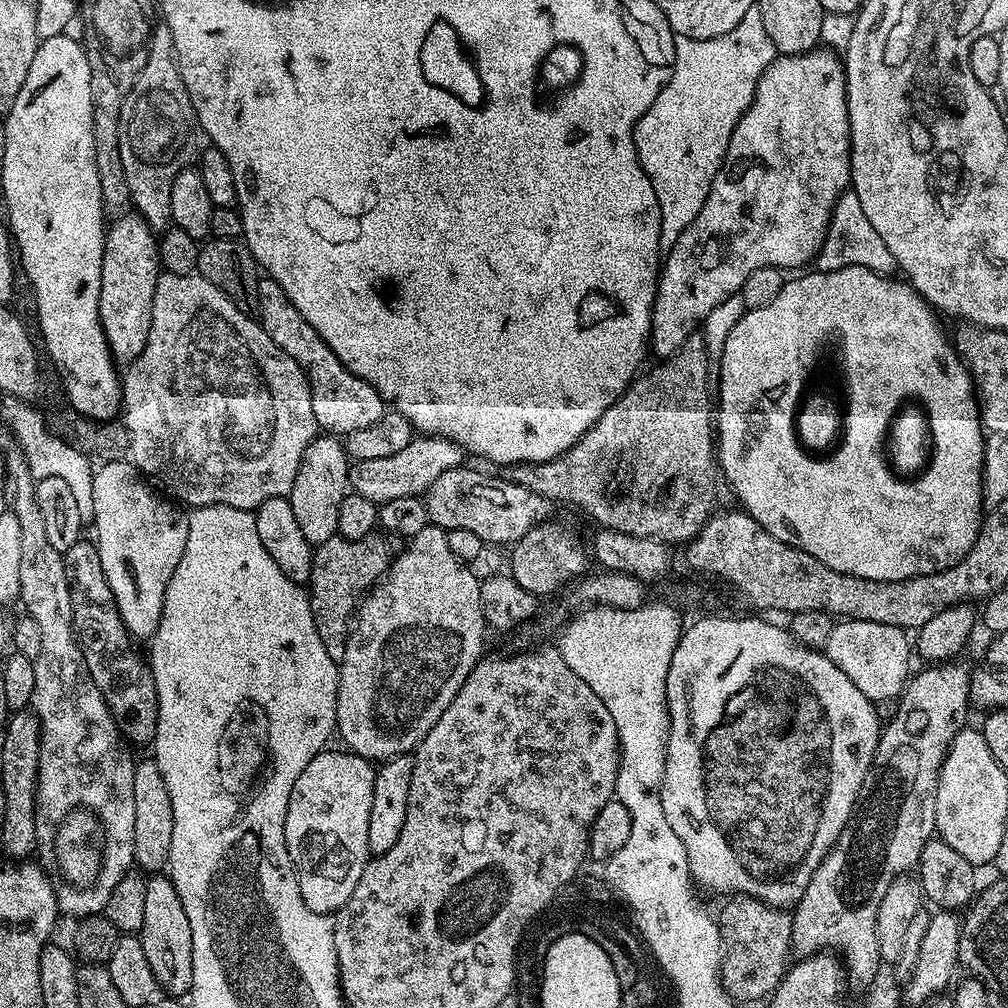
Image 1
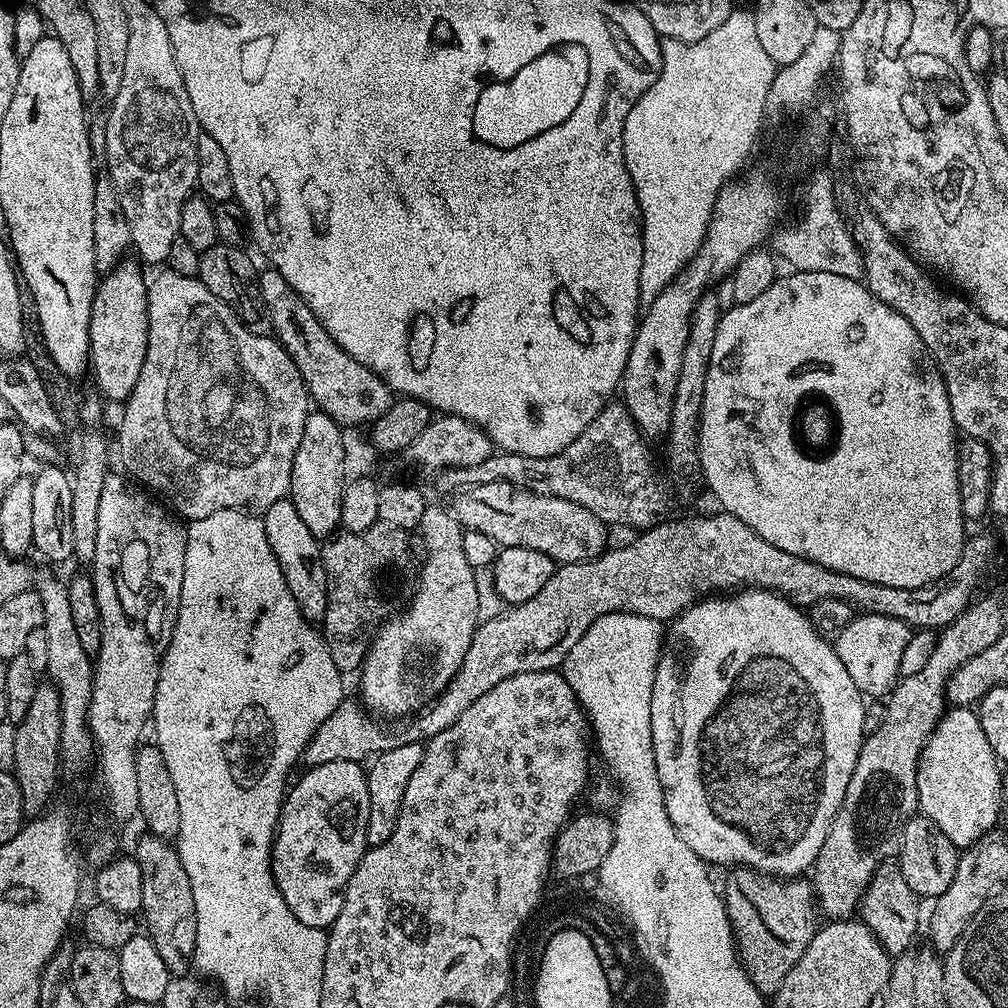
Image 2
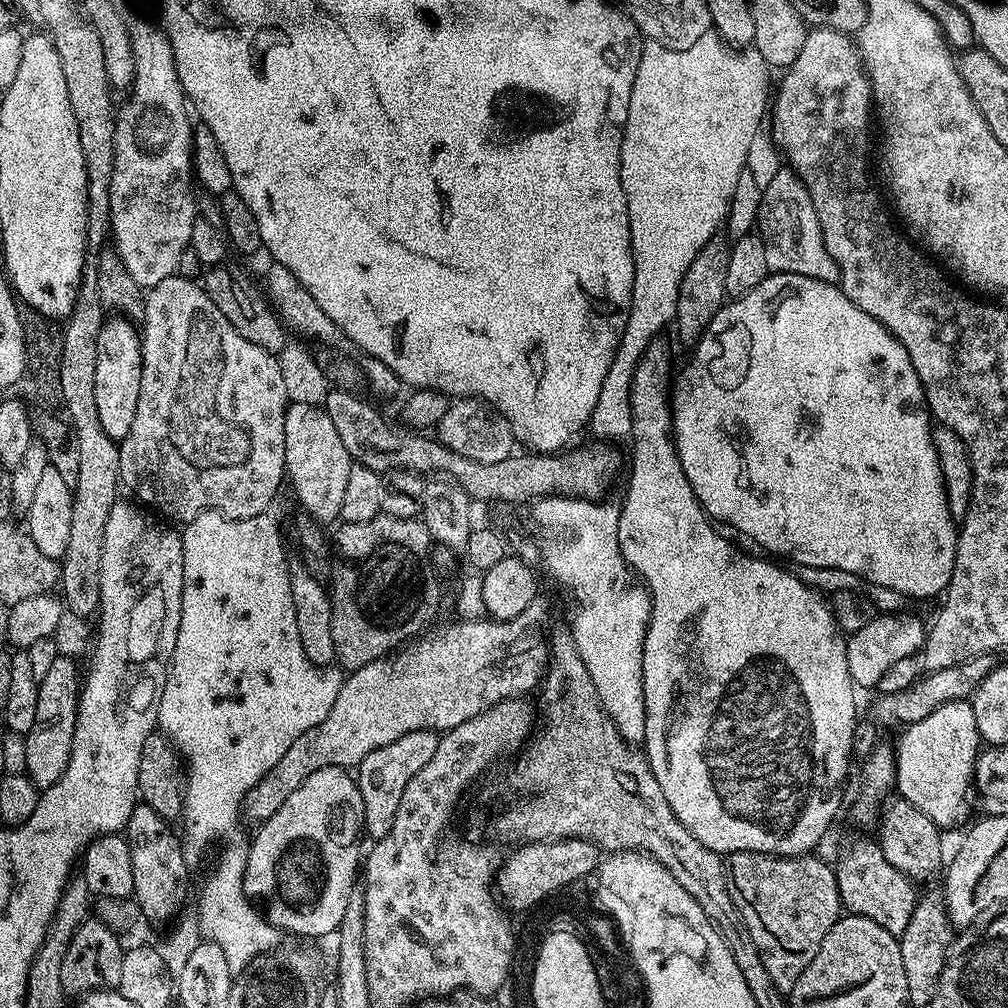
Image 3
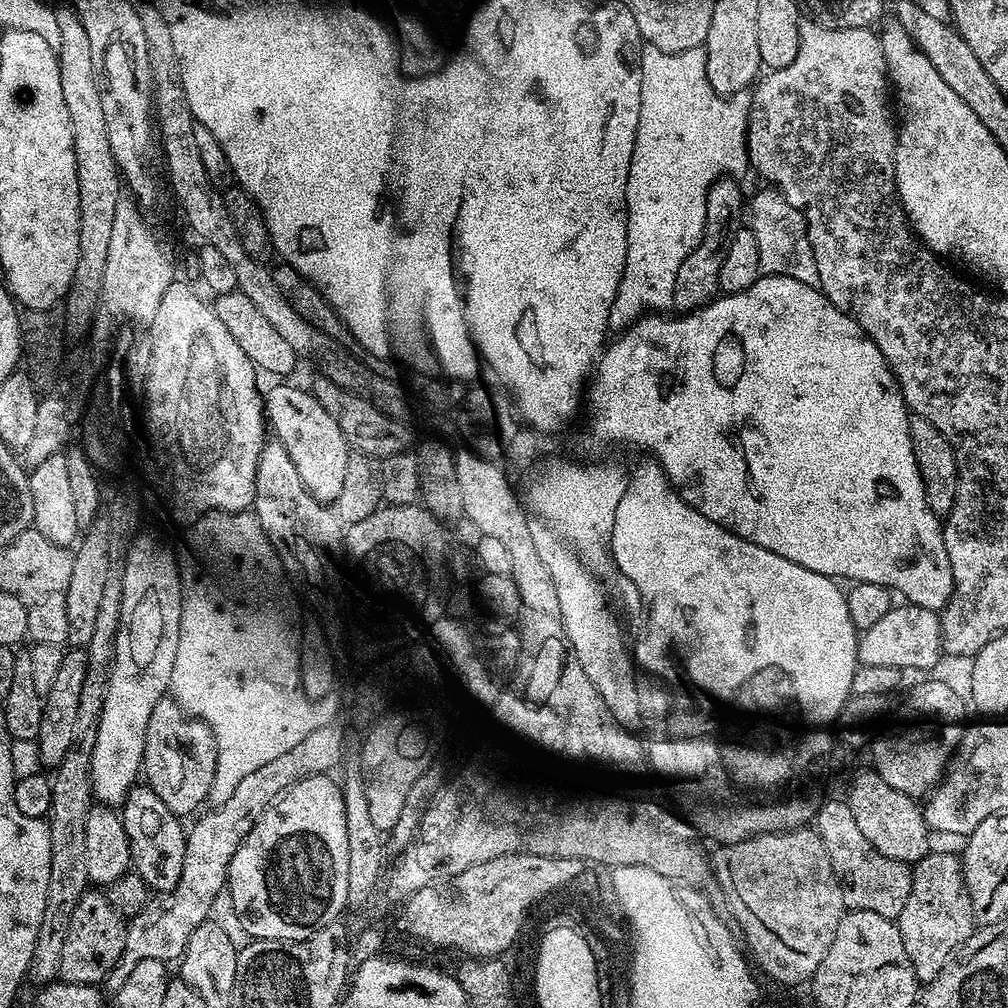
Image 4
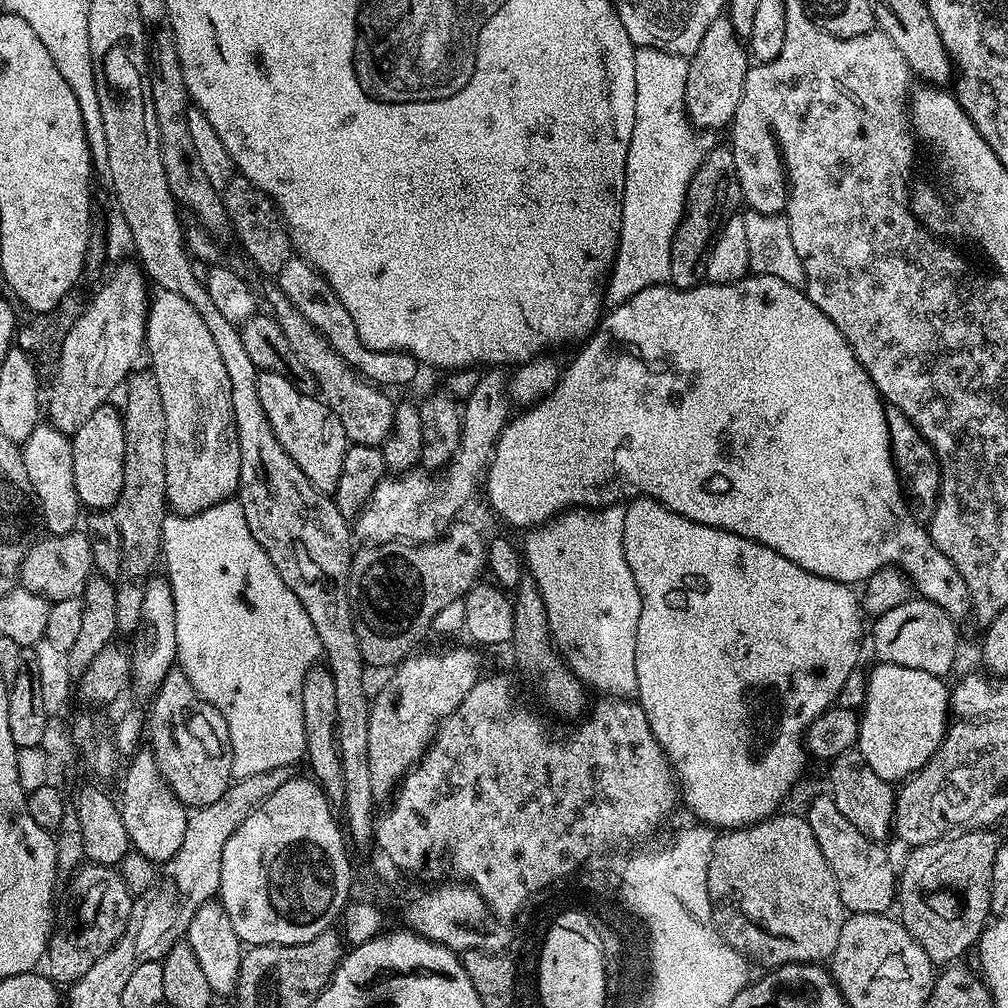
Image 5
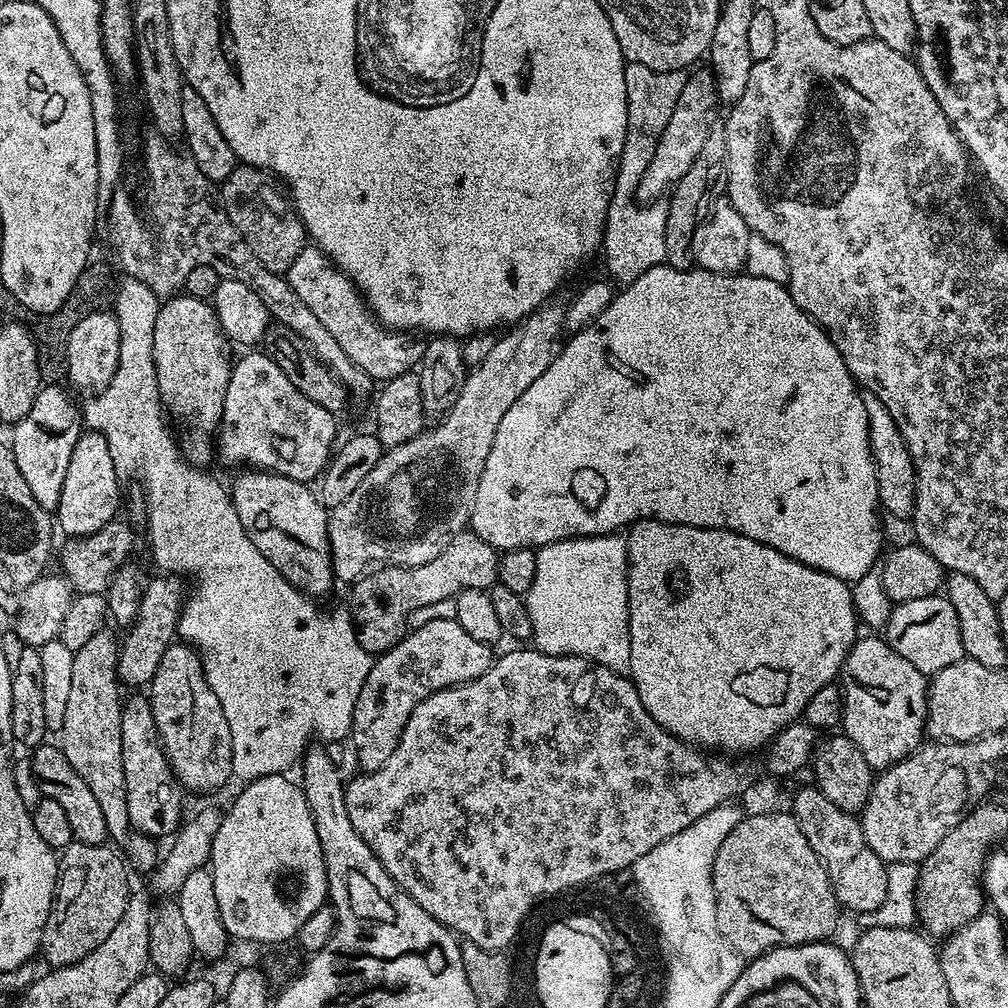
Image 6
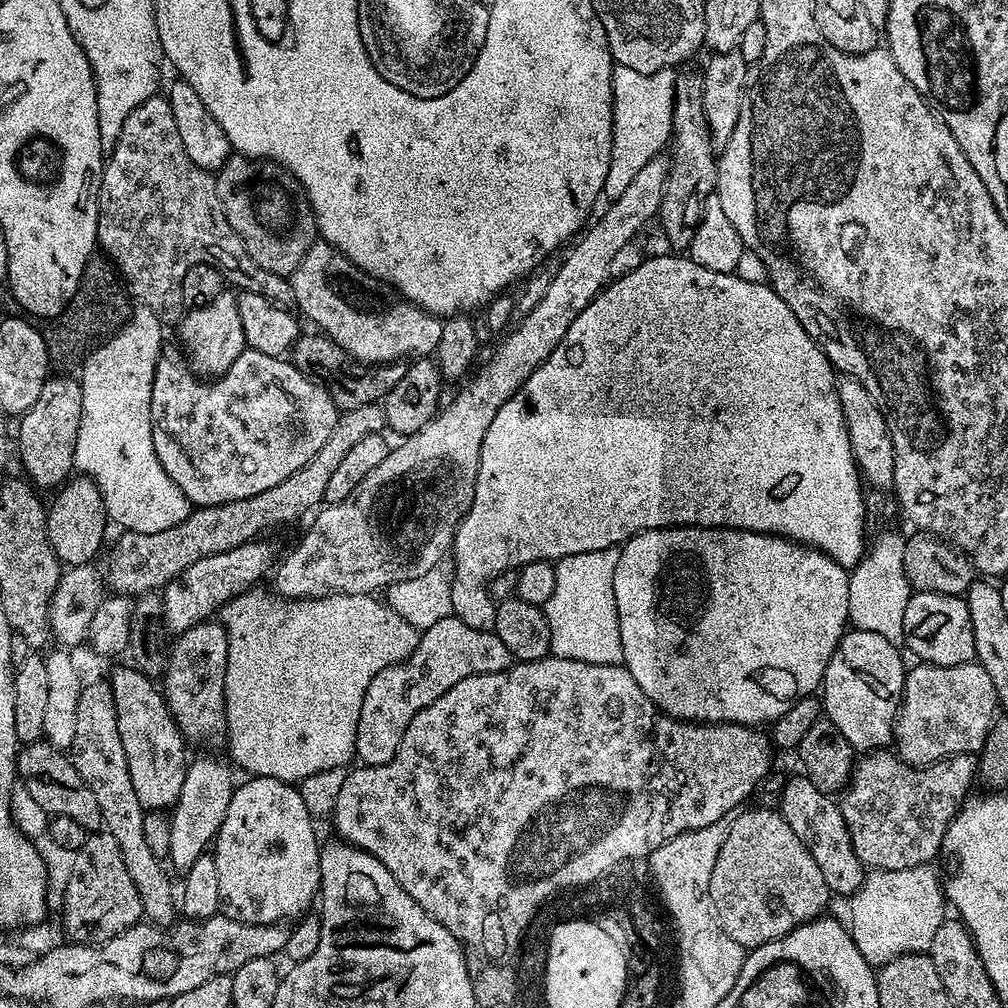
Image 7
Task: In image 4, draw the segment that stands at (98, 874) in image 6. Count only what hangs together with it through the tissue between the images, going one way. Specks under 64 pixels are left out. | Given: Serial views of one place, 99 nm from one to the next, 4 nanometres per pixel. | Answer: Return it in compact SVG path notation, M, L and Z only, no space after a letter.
M100 890L86 891L80 900L80 905L76 907L70 918L70 934L66 934L66 942L62 946L59 979L65 984L103 985L114 970L114 966L124 958L127 933L128 926L125 917L120 916L118 910L114 910L114 906L108 904L107 895Z

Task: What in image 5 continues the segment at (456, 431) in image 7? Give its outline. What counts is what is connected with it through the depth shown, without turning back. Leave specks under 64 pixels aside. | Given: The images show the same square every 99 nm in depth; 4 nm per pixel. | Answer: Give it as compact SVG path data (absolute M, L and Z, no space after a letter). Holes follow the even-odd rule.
M722 14L714 22L699 43L698 50L689 59L684 104L689 121L699 129L727 127L741 102L742 88L750 67L750 58L734 31L727 15ZM485 371L477 388L466 399L460 421L459 447L452 453L452 459L443 471L433 474L428 470L409 470L399 473L395 478L380 480L378 486L374 486L370 498L360 507L354 520L357 541L368 546L393 542L427 542L437 539L463 513L460 511L464 503L475 494L476 482L479 478L481 481L494 455L500 431L510 419L506 376L504 380L500 372L503 371Z

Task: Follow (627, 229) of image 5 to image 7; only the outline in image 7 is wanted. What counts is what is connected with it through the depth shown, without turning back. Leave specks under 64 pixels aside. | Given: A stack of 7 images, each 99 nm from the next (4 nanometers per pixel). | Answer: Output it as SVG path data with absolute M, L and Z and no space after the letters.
M619 66L612 70L612 94L614 97L614 127L612 129L612 166L611 171L633 174L657 159L664 148L664 143L669 143L672 131L672 110L676 102L678 83L677 73L670 68L663 68L654 74L638 74L638 70L630 70Z

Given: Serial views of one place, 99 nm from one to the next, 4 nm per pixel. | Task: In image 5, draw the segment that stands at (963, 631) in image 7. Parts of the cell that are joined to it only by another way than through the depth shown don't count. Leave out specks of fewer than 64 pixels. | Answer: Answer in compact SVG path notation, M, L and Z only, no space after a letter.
M923 598L907 600L894 610L875 617L872 628L872 644L881 661L885 664L897 664L914 670L926 670L926 674L947 677L952 663L956 660L957 621L946 614L942 606Z

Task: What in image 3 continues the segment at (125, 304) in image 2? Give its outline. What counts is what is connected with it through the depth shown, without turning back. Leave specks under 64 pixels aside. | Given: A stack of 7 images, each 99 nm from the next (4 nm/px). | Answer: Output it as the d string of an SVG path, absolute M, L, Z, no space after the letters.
M128 318L105 319L100 333L98 334L98 358L96 359L96 369L94 370L94 406L98 410L98 422L102 430L112 440L117 442L124 440L126 434L130 434L130 425L134 422L134 410L138 410L138 390L142 390L142 358L144 349L142 338L138 333L131 319Z

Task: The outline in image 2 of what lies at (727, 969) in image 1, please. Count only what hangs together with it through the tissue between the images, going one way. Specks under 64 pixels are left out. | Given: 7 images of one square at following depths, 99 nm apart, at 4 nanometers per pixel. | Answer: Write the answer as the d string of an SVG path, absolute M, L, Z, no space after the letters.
M736 870L732 877L728 880L728 885L722 888L722 899L724 901L724 907L728 910L728 921L732 924L732 935L734 937L734 943L737 953L740 957L741 964L744 965L744 969L748 971L748 976L754 982L754 986L762 994L775 994L782 986L782 982L786 978L786 974L790 974L790 970L794 970L794 966L798 962L798 958L802 958L802 954L806 950L806 946L810 946L810 942L814 938L816 929L818 927L818 905L814 899L814 889L807 879L804 878L765 878L763 875L757 874L751 870Z

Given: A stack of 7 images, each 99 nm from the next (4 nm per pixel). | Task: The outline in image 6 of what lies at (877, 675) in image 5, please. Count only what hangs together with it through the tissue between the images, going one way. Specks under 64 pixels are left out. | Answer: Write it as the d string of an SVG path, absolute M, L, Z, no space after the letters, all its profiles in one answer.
M868 634L865 638L857 639L844 659L842 669L842 732L852 739L852 744L862 750L862 758L874 770L889 768L900 760L905 760L921 747L926 736L928 723L928 685L929 677L919 672L902 654L898 654L887 642L887 639L876 634Z

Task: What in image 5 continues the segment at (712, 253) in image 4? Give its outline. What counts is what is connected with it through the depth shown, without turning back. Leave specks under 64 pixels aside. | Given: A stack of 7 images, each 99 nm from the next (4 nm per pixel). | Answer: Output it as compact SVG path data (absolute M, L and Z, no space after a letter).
M731 147L716 148L705 155L688 187L684 217L670 250L670 283L674 288L695 288L705 279L704 261L718 226L741 207L742 193Z

